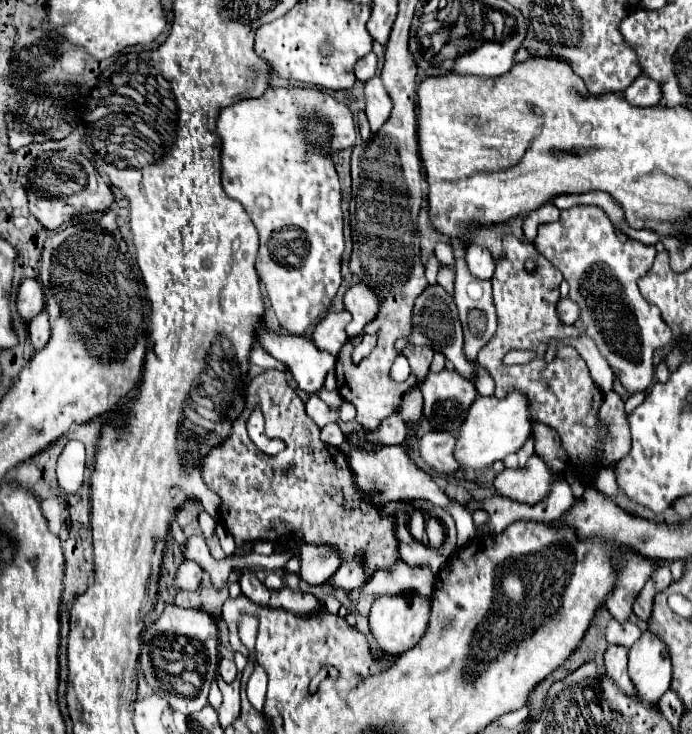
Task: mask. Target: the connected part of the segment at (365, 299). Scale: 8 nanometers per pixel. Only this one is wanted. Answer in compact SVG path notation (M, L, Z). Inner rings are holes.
M358 283L352 285L346 295L344 295L344 309L352 315L350 325L346 327L346 333L350 333L350 337L360 337L364 331L364 325L376 317L378 311L378 299L374 297L374 291L368 289L366 285Z

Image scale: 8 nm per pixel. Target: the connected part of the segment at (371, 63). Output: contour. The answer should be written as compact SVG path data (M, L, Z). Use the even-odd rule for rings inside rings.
M372 51L372 53L364 55L364 57L356 63L354 73L356 73L358 81L362 81L362 83L366 83L370 77L374 77L374 73L376 73L376 53Z

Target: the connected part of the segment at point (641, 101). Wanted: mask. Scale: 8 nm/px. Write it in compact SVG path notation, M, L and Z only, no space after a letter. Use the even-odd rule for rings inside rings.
M638 77L626 91L624 99L634 107L654 107L660 101L660 89L656 81L650 81L648 77Z

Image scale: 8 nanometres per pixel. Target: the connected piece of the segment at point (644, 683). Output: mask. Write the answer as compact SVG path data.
M642 633L630 647L630 679L636 687L638 701L648 705L656 705L670 689L670 659L666 645L658 637Z

